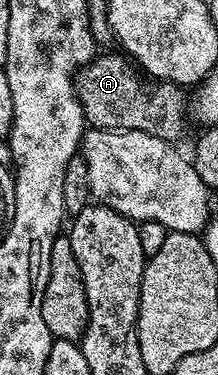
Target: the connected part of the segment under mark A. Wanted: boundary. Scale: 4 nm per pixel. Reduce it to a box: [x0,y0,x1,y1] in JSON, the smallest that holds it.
[76,53,190,143]

